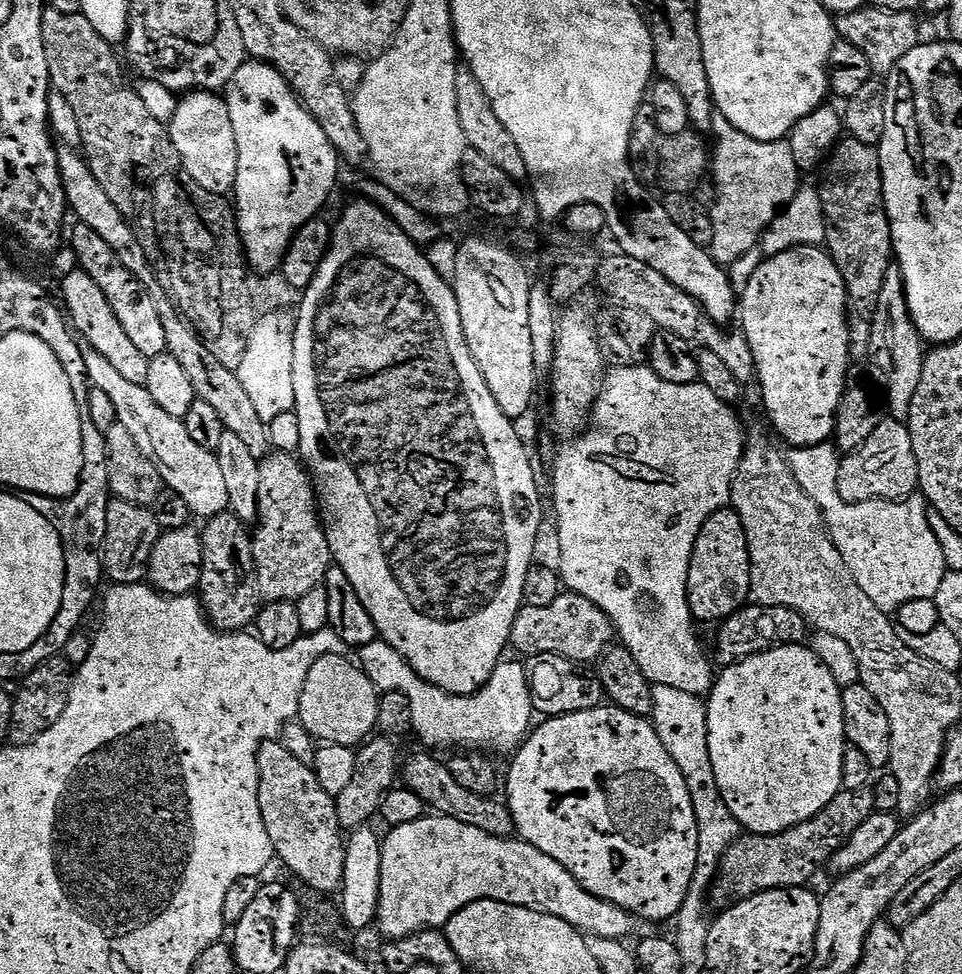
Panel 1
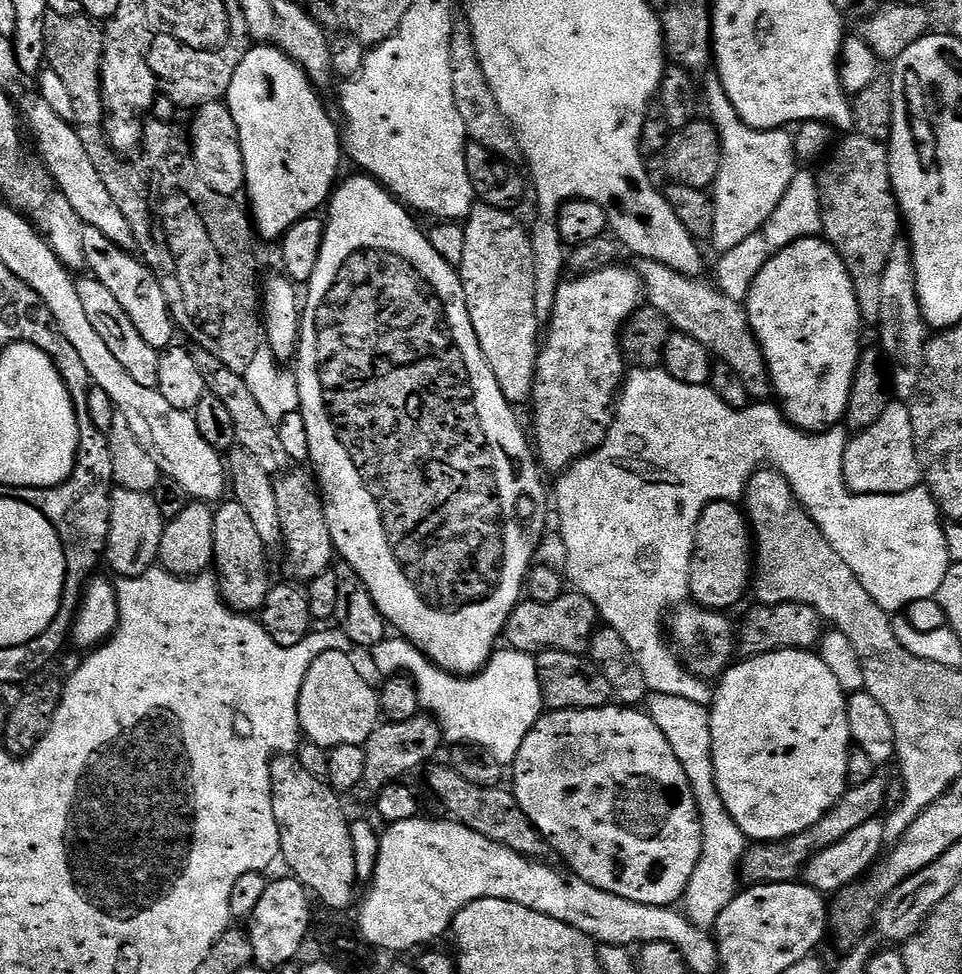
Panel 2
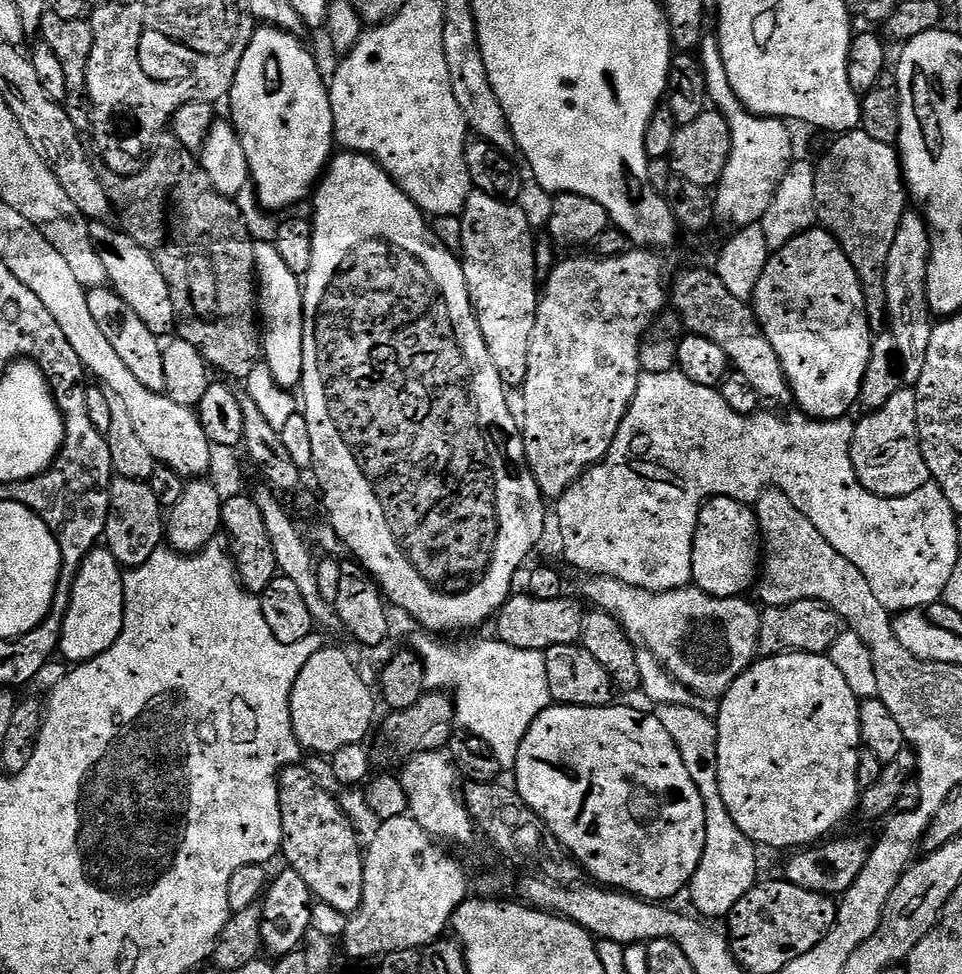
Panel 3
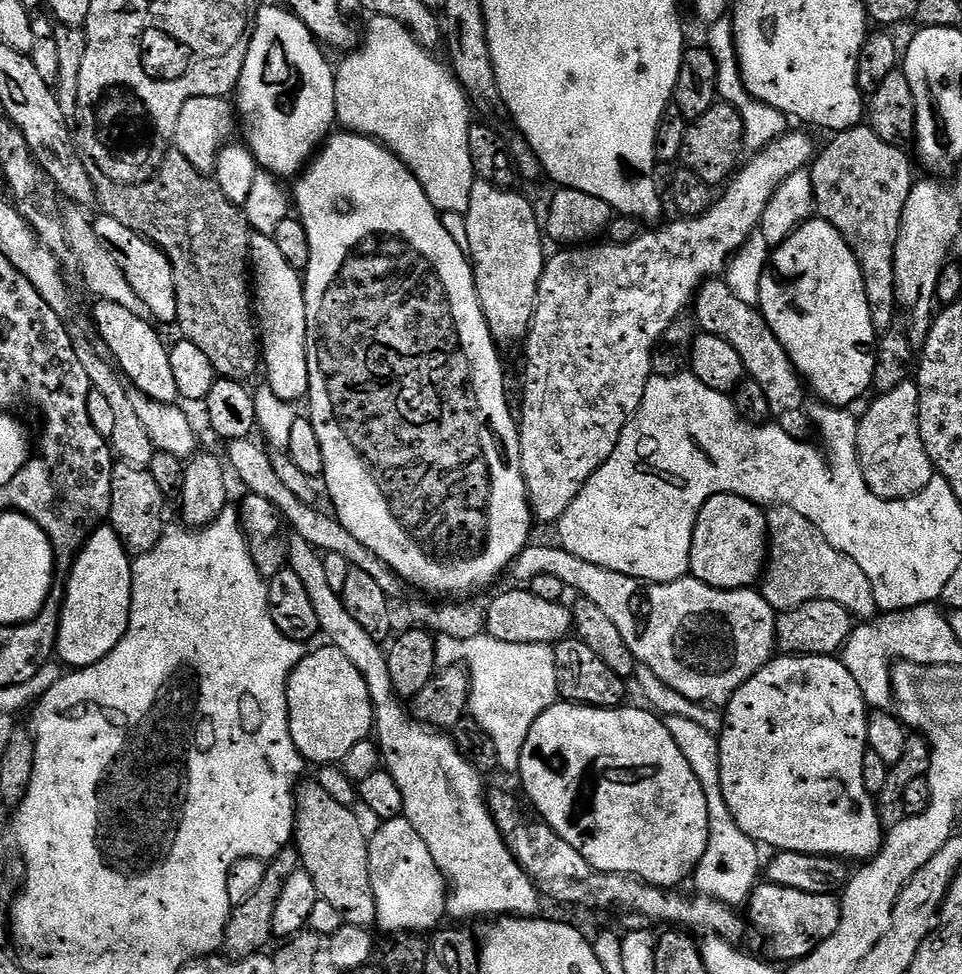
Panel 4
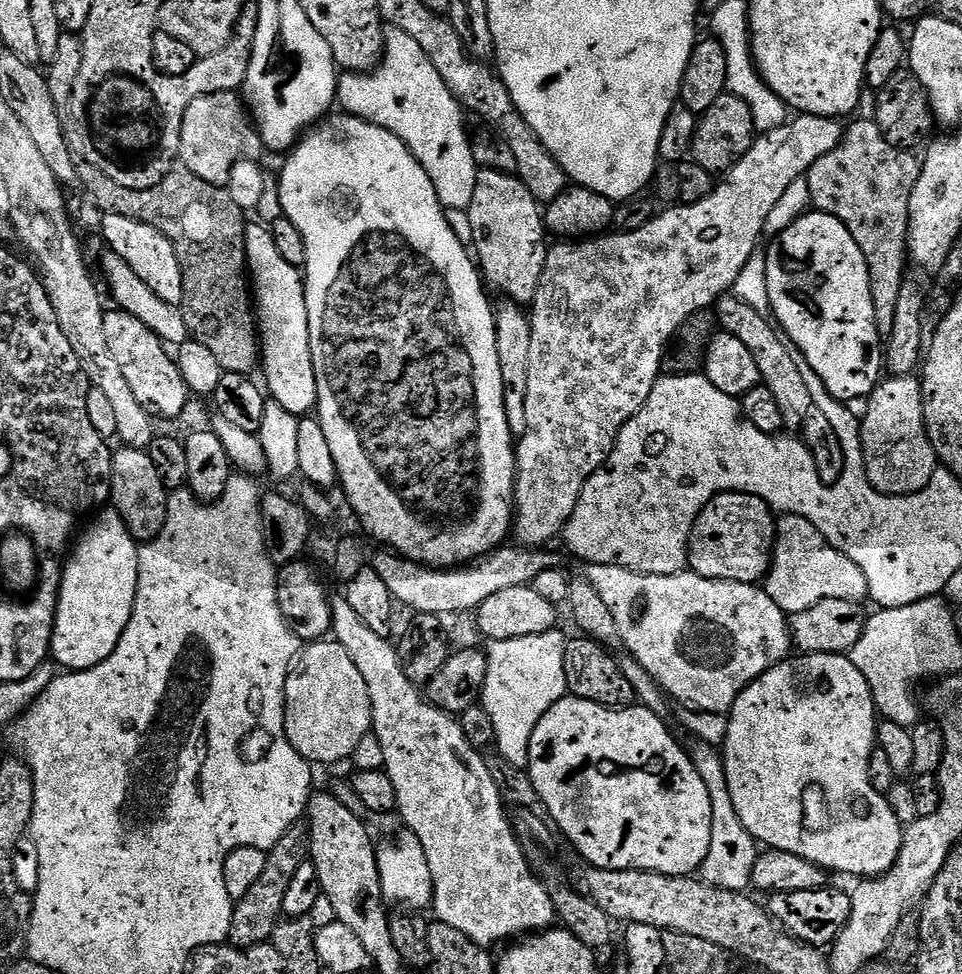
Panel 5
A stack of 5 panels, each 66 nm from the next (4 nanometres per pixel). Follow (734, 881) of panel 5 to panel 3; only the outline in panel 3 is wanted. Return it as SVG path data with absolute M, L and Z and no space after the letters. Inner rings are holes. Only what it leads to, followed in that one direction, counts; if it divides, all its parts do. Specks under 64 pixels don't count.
M661 704L658 715L662 726L666 726L666 734L674 738L674 746L678 746L678 754L682 754L686 771L690 773L690 778L694 778L694 786L698 786L698 794L702 794L702 806L706 806L706 846L702 850L702 862L698 862L698 870L690 885L692 904L701 917L726 918L734 910L738 901L758 883L758 876L756 876L758 848L752 843L750 837L742 834L742 830L738 830L738 822L730 818L730 810L726 810L726 802L722 802L722 794L718 790L716 721L706 718L706 714L690 706Z

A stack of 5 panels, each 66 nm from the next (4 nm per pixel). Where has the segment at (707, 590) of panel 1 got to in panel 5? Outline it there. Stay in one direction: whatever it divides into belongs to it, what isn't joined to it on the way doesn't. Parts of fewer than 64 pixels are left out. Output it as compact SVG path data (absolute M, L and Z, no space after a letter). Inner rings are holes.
M719 492L698 514L688 539L688 568L707 580L759 585L772 564L777 517L762 498L745 492Z

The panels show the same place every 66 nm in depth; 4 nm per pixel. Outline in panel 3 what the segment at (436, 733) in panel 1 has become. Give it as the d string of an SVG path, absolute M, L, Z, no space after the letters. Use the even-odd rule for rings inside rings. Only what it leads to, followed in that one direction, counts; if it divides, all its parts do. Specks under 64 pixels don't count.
M428 638L418 647L418 655L424 661L424 683L432 690L454 691L456 705L456 722L463 731L474 734L494 750L494 758L498 758L501 769L515 769L518 750L522 746L522 738L526 738L526 730L553 703L550 694L550 682L546 682L546 662L543 652L534 650L518 650L514 646L506 646L501 640L489 638L480 640L477 644L464 644L455 652L444 644L439 644L439 639Z

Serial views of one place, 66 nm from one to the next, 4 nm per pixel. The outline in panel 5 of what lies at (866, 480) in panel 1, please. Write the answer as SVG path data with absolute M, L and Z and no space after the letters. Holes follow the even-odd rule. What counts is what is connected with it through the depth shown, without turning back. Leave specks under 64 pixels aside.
M889 375L887 378L881 379L876 388L872 391L871 396L867 397L866 405L868 409L865 410L864 416L862 412L862 419L860 420L861 428L861 442L862 442L862 454L865 456L865 468L869 481L873 487L877 489L882 495L886 496L910 496L921 490L928 485L930 478L935 474L938 467L938 461L936 459L936 451L934 446L930 442L930 438L926 434L926 426L924 425L924 399L922 398L922 390L920 389L920 380L915 375L910 376L893 376Z

